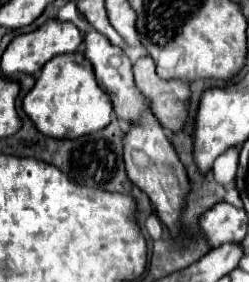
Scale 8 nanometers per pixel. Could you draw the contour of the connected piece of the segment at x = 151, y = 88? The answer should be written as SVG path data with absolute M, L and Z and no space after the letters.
M143 57L133 63L137 87L151 99L153 115L161 127L179 133L187 121L187 103L191 97L189 85L183 81L165 81L155 73L155 63L151 57Z

